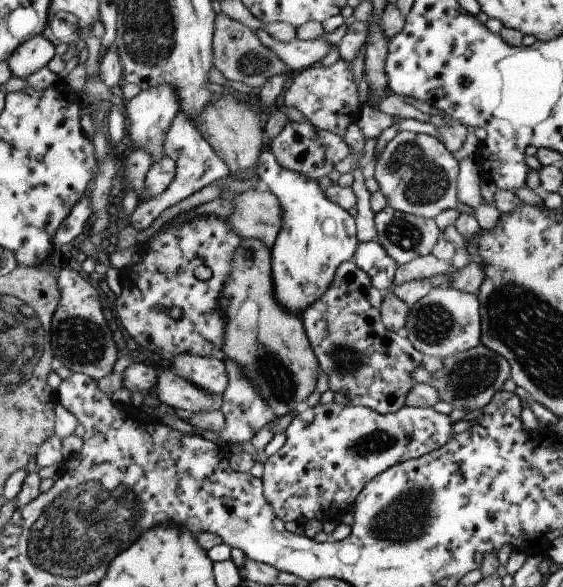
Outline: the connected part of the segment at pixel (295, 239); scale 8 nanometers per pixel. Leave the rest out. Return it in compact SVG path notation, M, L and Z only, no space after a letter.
M272 150L263 152L259 158L259 164L261 169L257 170L257 174L259 174L262 184L279 198L279 202L283 206L283 228L272 248L271 258L275 298L287 312L301 316L307 308L311 308L311 304L321 300L325 292L331 288L339 266L345 261L354 260L360 243L357 238L357 222L346 208L341 208L339 204L335 204L333 200L327 198L327 193L315 178L299 176L299 172L291 172L291 170L283 168Z

